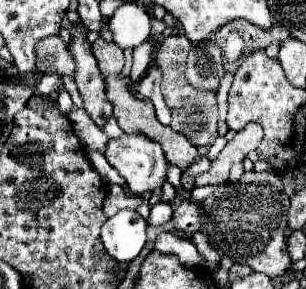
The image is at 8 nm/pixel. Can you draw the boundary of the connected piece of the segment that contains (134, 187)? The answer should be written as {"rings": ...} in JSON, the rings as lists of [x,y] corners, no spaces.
{"rings":[[[124,134],[122,138],[108,142],[106,160],[124,176],[126,186],[128,186],[128,190],[132,194],[152,192],[156,200],[162,196],[162,184],[166,182],[168,162],[164,158],[164,152],[162,152],[160,144],[154,144],[152,140],[146,140],[146,136],[130,136],[130,134]]]}

